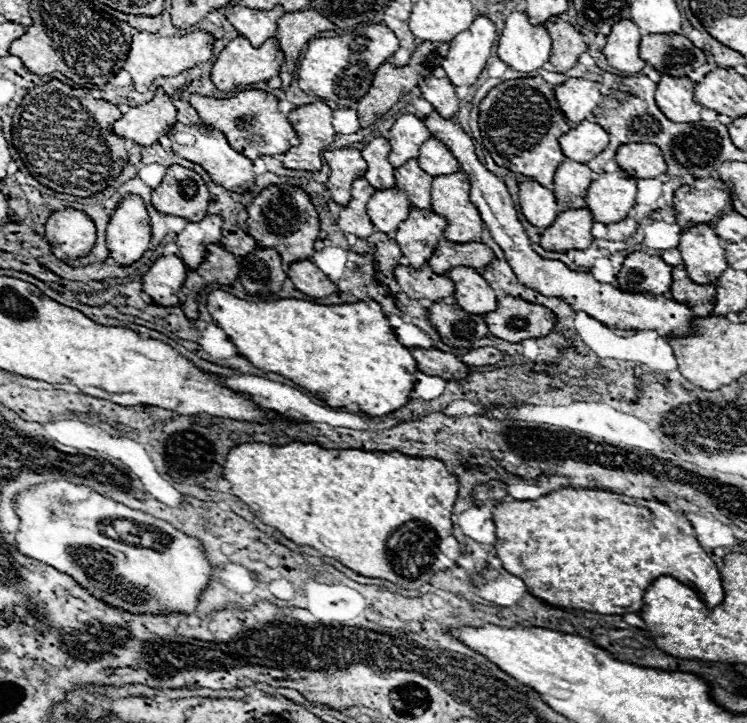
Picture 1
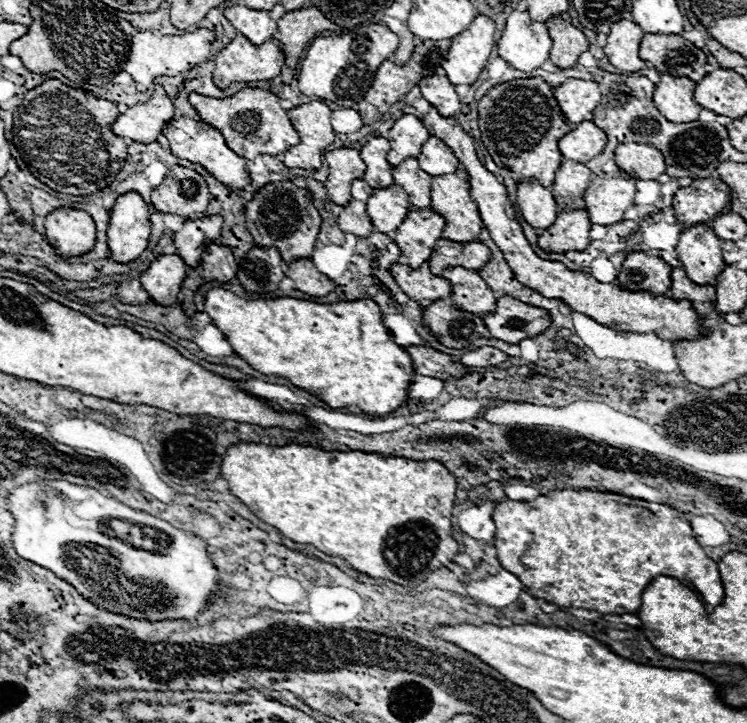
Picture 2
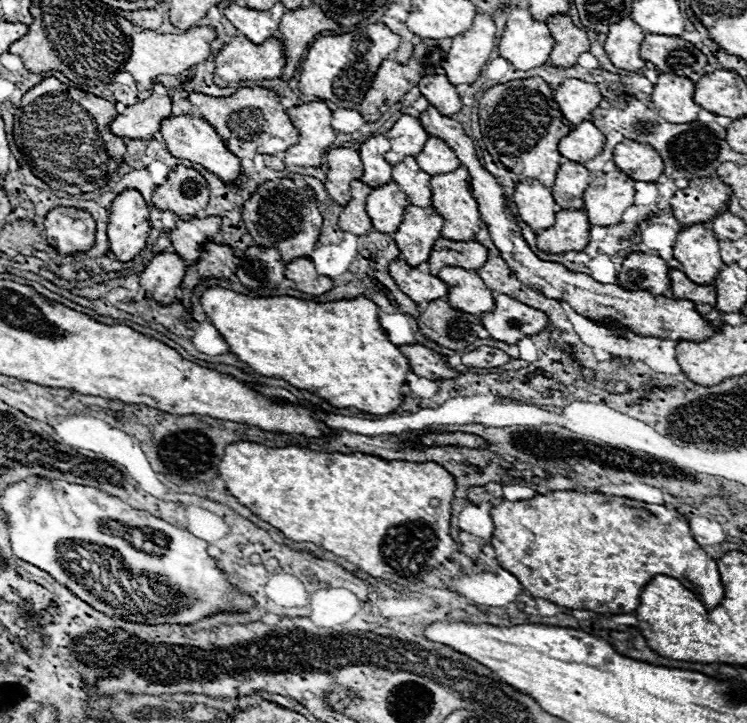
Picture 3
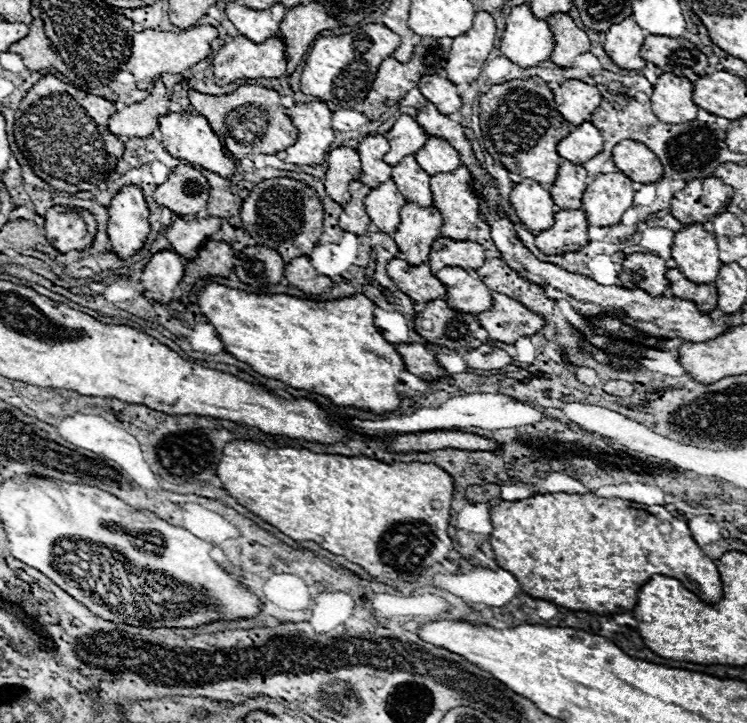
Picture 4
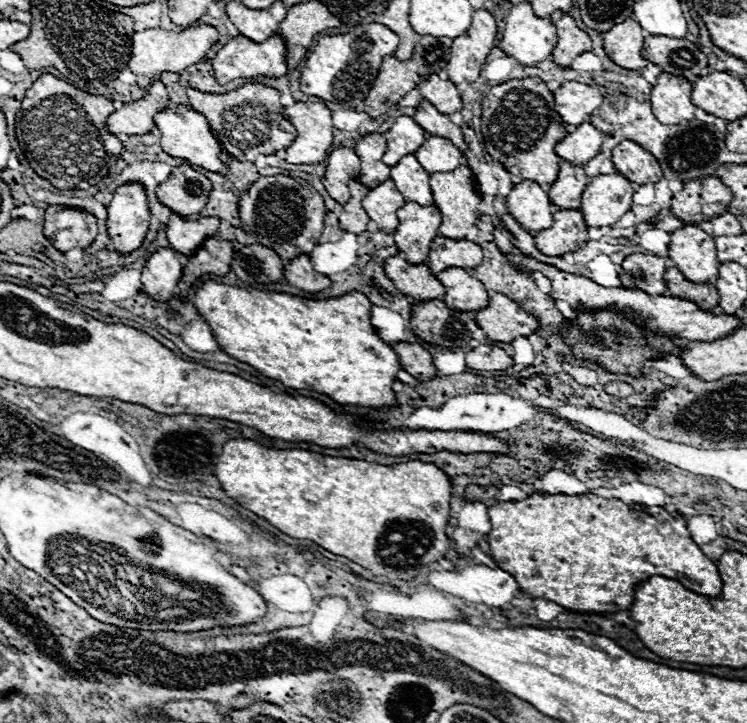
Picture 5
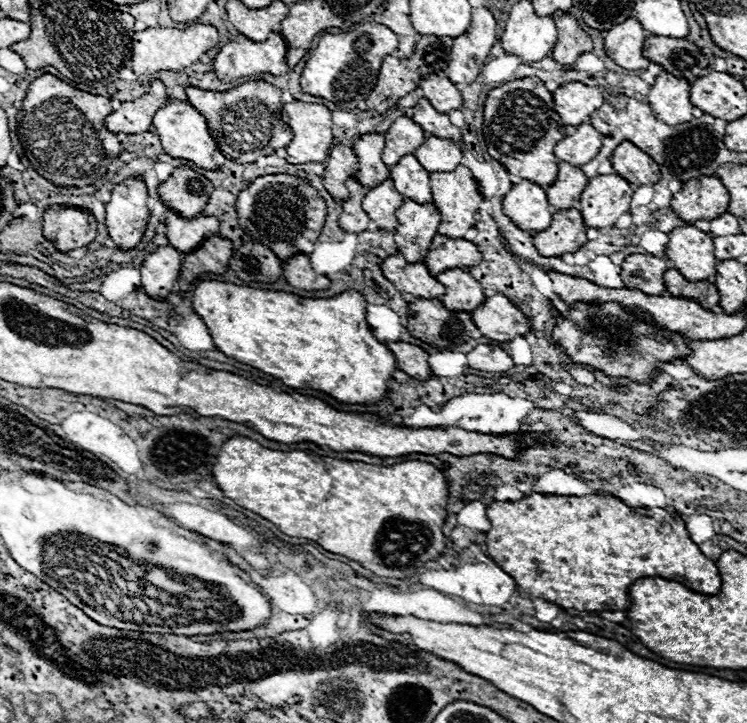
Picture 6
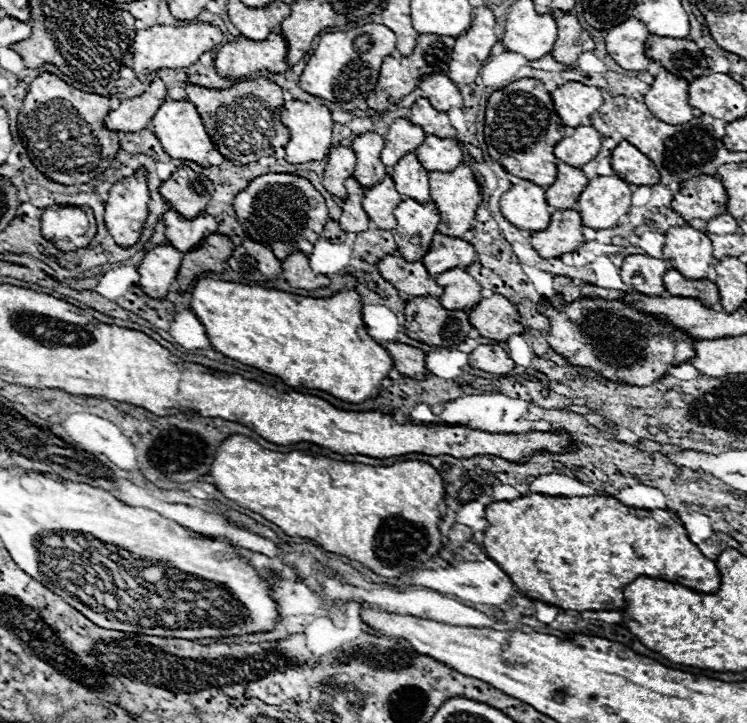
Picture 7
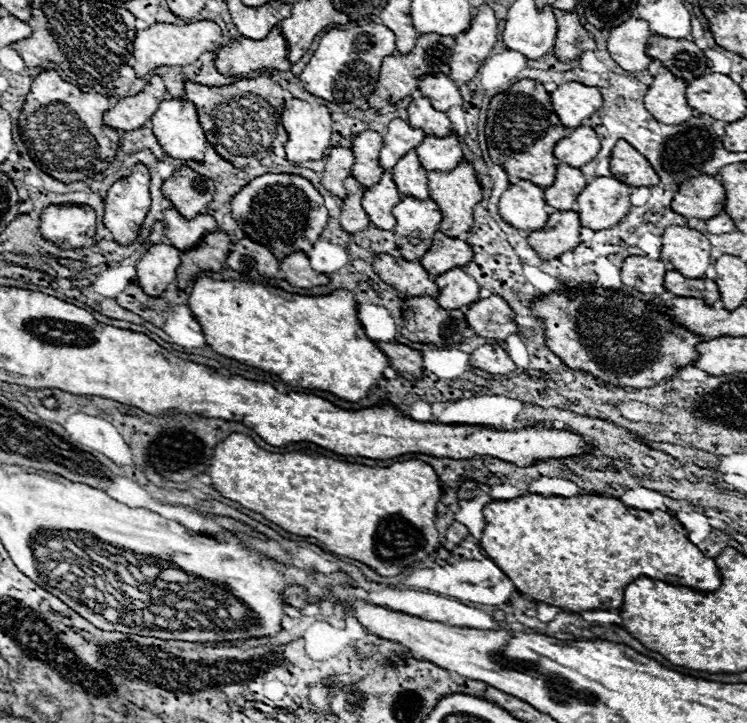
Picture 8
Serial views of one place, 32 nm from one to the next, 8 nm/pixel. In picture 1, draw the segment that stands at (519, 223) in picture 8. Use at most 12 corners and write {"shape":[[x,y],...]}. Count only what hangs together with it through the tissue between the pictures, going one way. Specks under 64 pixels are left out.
{"shape":[[534,180],[518,184],[522,216],[540,230],[560,210],[554,192]]}

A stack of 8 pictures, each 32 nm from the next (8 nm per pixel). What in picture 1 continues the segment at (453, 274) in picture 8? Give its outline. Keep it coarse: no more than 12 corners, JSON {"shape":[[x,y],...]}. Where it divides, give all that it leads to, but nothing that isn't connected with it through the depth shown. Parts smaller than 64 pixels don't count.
{"shape":[[474,268],[444,272],[452,298],[480,316],[496,308],[494,290]]}

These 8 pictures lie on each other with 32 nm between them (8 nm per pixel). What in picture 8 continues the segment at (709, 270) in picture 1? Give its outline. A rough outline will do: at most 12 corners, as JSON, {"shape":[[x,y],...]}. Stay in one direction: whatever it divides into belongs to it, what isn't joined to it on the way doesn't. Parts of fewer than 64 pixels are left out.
{"shape":[[688,226],[662,232],[660,258],[684,276],[704,276],[710,242]]}

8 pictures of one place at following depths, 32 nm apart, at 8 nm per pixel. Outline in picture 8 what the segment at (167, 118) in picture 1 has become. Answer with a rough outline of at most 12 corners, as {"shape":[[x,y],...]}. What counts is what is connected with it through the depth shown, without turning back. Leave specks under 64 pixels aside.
{"shape":[[152,76],[140,94],[120,98],[104,114],[114,130],[136,130],[164,98],[162,78]]}

